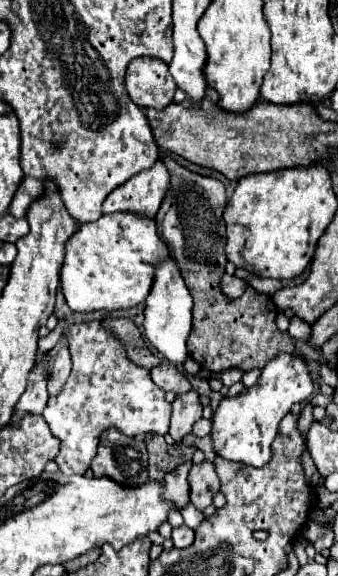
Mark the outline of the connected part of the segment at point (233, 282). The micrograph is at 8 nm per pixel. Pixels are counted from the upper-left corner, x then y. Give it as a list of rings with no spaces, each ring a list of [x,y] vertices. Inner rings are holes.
[[[224,275],[222,285],[220,285],[222,293],[228,295],[230,299],[240,297],[246,291],[246,287],[248,287],[248,283],[244,279],[240,279],[240,277],[234,277],[234,275]]]

